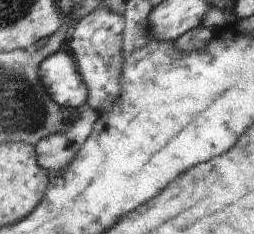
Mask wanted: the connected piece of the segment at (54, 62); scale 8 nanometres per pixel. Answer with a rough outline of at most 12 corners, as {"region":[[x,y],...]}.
{"region":[[65,47],[40,62],[54,103],[78,111],[88,88]]}

